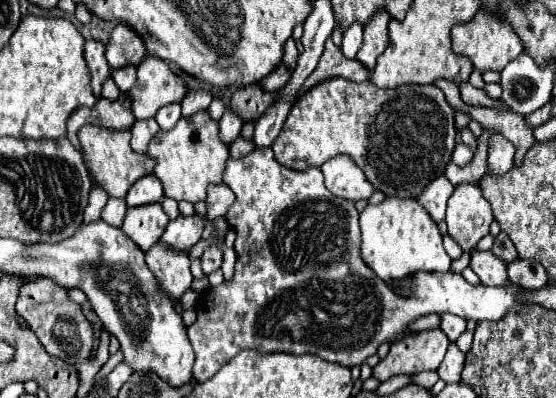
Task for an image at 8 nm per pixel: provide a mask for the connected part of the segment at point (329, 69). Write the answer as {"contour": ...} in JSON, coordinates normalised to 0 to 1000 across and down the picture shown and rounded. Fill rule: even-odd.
{"contour":[[[588,98],[585,128],[577,138],[577,158],[556,193],[556,209],[549,209],[549,229],[595,193],[621,193],[621,198],[635,198],[635,204],[649,209],[649,204],[660,204],[664,188],[667,188],[667,178],[653,158],[646,158],[642,148],[624,148],[617,138],[613,118],[606,118],[595,98]]]}

